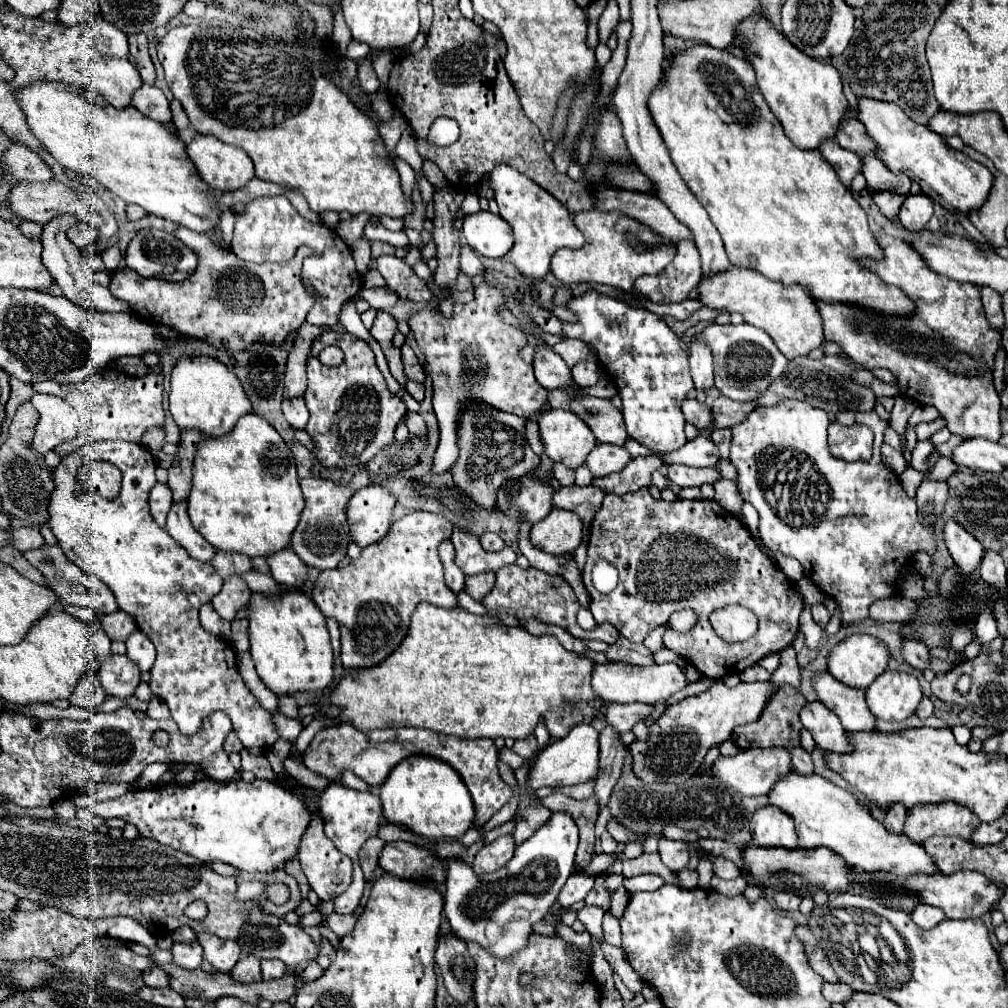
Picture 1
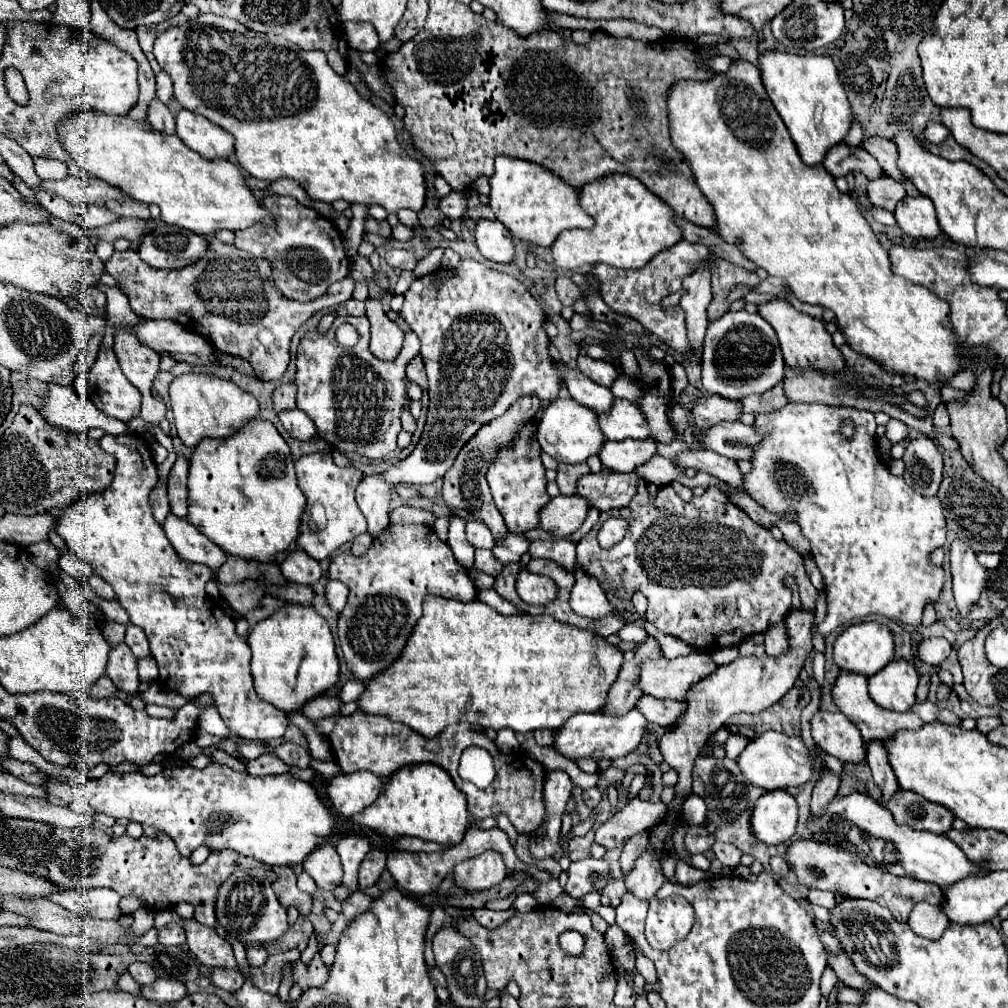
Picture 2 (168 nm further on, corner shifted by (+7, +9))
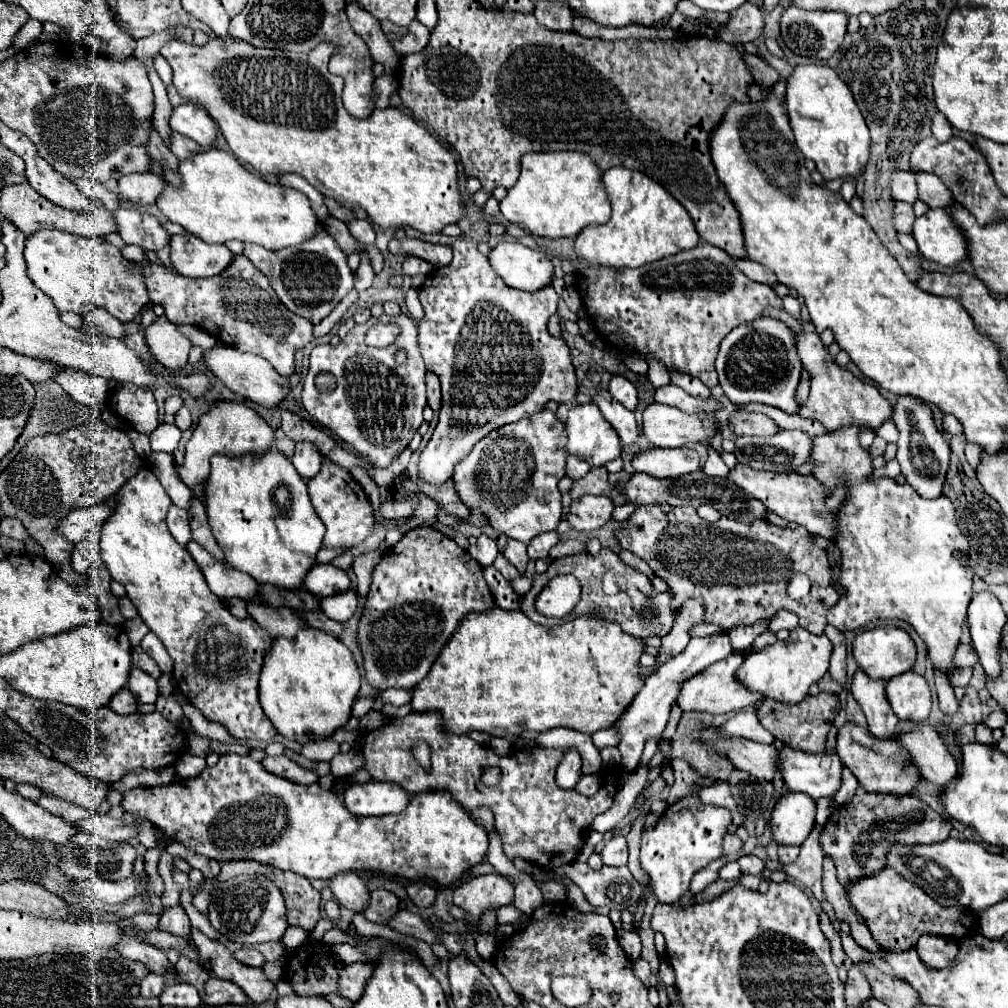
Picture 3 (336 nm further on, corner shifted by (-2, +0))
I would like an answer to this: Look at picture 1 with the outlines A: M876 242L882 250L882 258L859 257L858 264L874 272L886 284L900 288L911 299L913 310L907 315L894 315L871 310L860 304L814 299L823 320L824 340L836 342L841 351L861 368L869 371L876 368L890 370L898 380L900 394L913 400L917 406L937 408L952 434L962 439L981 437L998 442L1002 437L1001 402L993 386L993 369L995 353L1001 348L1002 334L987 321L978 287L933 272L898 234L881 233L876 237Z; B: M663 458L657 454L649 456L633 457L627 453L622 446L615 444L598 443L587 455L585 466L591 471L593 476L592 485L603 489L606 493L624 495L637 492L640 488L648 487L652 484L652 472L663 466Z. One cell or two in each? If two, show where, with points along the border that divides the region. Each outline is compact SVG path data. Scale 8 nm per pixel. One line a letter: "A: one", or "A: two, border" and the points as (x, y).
A: one
B: two, border (632, 458), (621, 470), (594, 479)

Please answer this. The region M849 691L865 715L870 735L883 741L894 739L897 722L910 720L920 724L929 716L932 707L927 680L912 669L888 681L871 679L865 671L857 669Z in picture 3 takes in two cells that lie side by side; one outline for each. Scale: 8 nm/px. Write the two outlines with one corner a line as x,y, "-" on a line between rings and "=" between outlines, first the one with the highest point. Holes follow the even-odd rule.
857,669
849,689
865,715
870,735
883,741
894,739
895,726
900,721
889,705
885,685
886,681
871,679
=
912,669
886,681
885,693
899,720
920,724
930,714
932,702
927,680

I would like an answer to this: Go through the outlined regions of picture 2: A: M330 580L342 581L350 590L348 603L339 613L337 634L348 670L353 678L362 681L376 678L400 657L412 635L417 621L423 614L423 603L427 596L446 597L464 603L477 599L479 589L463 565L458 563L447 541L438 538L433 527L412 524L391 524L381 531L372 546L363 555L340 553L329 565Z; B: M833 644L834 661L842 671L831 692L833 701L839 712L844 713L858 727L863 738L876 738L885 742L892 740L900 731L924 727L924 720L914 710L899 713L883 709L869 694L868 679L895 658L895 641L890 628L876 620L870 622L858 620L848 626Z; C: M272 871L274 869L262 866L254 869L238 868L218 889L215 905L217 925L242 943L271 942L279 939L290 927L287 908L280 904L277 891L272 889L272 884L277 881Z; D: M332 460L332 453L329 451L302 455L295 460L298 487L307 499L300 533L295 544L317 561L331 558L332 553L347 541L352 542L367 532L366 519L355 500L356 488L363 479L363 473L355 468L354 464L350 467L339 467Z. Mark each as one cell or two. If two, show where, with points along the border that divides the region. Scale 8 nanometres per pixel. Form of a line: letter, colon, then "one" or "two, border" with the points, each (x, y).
A: one
B: two, border (842, 671), (862, 672), (869, 677)
C: one
D: one

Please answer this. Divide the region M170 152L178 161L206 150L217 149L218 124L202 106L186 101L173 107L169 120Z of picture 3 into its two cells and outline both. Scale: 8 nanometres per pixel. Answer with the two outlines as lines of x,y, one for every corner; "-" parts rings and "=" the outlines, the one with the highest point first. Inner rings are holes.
186,101
173,107
169,126
202,147
204,151
217,149
218,124
202,106
=
172,129
170,131
169,140
171,143
168,148
170,152
178,158
178,161
192,158
195,154
199,154
199,152
204,151
204,149
202,149
202,147
196,144
193,140
190,140
187,136
183,136
183,134
175,133
175,130

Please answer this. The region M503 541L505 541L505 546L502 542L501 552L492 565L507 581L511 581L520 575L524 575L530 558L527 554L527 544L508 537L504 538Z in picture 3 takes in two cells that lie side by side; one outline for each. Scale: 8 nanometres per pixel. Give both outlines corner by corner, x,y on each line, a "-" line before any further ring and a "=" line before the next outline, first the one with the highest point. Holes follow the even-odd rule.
508,537
504,538
503,541
505,541
505,546
502,542
501,553
517,568
520,575
524,575
526,566
528,565
527,562
530,560
527,554
527,544
=
501,552
497,555
497,558
495,558
492,565
502,574
502,576
504,576
505,579
507,579
507,581
511,581
520,576
517,568
515,568
515,566
513,566
513,564
511,564

